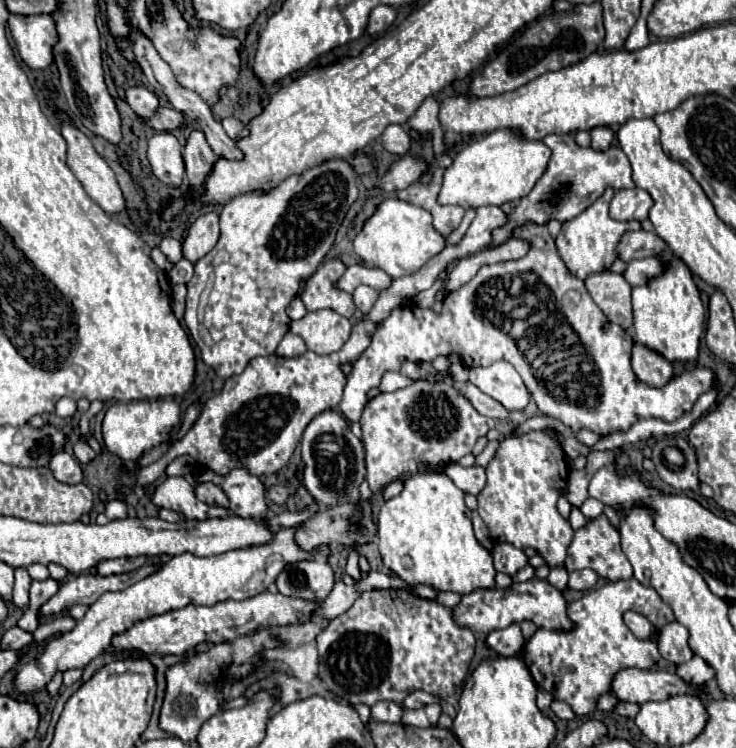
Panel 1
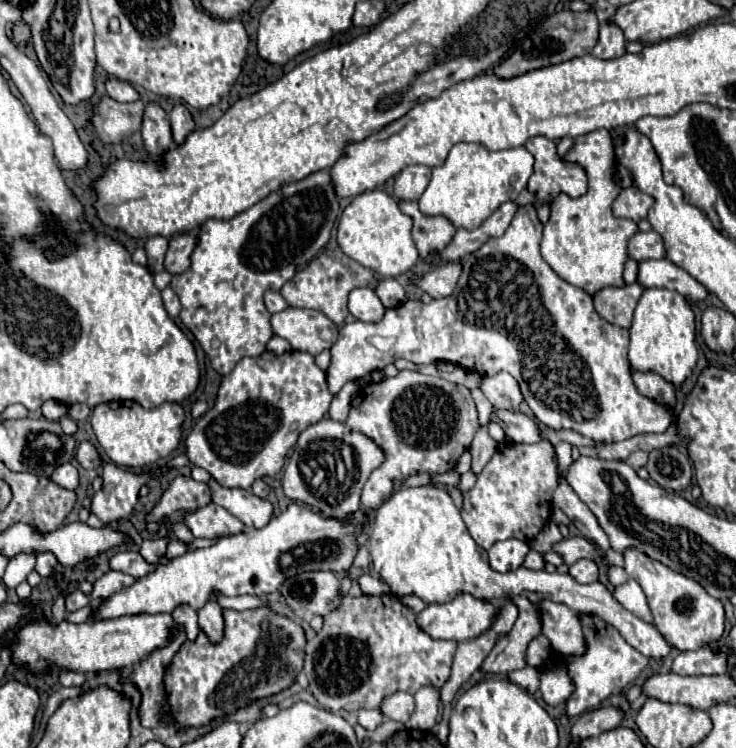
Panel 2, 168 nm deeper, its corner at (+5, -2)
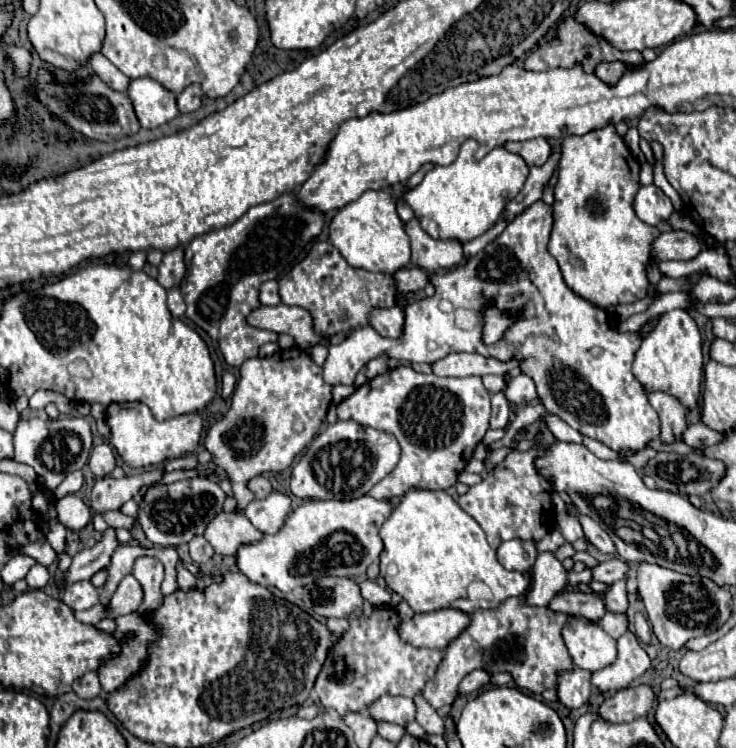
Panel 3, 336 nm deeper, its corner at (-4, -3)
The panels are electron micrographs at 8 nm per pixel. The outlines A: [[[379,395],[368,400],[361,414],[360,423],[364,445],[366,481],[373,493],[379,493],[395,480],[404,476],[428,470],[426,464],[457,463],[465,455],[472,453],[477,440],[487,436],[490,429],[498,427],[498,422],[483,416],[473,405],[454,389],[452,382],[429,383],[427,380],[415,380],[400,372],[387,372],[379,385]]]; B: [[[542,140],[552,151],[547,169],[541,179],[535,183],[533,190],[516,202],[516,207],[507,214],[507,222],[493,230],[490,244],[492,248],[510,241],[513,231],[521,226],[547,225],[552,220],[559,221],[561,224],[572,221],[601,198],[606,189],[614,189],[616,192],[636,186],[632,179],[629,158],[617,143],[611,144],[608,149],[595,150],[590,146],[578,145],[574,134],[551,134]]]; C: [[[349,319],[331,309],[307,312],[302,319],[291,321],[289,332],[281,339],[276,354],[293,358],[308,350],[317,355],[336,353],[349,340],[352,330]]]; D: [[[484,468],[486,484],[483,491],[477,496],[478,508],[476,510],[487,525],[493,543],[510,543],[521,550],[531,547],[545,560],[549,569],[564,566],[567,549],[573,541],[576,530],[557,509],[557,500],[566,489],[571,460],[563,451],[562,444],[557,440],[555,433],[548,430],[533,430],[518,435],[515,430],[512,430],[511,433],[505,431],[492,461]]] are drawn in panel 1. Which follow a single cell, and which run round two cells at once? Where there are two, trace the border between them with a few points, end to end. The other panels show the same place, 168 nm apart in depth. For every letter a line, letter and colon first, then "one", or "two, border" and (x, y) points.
A: two, border (416, 380), (407, 386), (391, 392), (380, 393)
B: one
C: two, border (289, 332), (296, 333), (304, 341), (308, 349)
D: one

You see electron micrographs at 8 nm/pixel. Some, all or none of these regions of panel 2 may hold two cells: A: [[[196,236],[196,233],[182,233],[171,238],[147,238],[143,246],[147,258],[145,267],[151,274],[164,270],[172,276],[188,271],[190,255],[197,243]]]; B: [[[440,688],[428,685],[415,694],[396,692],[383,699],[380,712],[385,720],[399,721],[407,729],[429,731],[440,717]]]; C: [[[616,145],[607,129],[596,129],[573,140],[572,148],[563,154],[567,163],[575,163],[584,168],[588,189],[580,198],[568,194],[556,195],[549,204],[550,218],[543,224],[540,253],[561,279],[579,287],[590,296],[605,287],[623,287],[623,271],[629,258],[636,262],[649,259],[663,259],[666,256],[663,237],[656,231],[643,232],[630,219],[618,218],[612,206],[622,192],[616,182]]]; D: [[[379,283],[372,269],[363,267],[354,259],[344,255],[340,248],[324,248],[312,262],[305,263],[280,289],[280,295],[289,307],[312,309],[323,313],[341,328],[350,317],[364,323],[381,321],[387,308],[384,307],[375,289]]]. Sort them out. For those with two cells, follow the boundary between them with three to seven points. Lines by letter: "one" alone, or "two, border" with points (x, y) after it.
A: two, border (169, 238), (163, 257), (163, 269)
B: two, border (413, 694), (413, 711), (405, 723)
C: two, border (638, 231), (627, 242), (627, 255), (629, 257)
D: two, border (374, 290), (366, 287), (356, 287), (349, 293), (346, 305), (350, 316)

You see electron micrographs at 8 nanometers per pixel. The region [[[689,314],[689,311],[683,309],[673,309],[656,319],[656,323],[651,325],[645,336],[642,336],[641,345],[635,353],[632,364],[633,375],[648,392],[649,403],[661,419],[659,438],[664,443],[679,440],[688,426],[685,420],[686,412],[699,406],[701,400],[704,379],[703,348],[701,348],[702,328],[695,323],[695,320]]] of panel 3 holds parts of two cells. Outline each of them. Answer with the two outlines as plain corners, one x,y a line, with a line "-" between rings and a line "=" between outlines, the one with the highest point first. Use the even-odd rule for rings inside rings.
673,309
656,319
656,323
651,325
645,336
642,336
641,345
635,353
632,364
633,375
648,393
651,391
669,392
688,410
699,406
704,379
702,328
689,314
689,311
683,309
=
651,391
648,400
661,419
660,440
664,443
679,440
688,426
685,420
688,409
669,392

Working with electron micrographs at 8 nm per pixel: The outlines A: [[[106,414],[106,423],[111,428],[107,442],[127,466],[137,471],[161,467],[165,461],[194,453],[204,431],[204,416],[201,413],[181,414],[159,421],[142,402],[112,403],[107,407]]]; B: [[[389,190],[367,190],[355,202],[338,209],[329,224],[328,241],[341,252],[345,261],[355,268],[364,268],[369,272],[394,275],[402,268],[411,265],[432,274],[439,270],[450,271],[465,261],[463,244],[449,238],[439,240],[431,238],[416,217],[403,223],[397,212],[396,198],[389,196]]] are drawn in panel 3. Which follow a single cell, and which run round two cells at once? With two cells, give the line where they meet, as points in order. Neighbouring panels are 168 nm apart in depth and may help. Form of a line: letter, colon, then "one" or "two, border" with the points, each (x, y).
A: one
B: two, border (404, 223), (404, 230), (410, 242), (411, 264)

